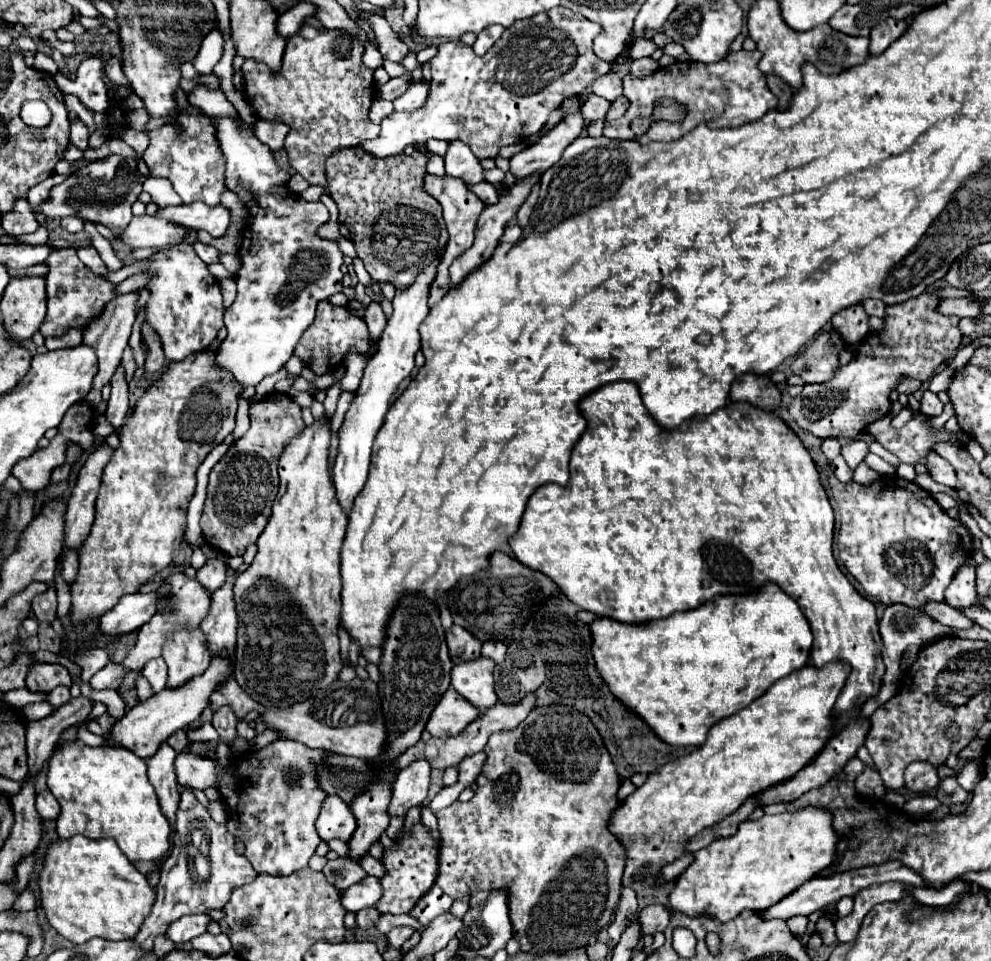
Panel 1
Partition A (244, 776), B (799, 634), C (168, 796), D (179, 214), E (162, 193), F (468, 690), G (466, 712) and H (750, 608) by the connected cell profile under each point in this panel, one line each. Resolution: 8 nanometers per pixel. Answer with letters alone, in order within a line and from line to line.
A
B H
C
D
E
F
G

